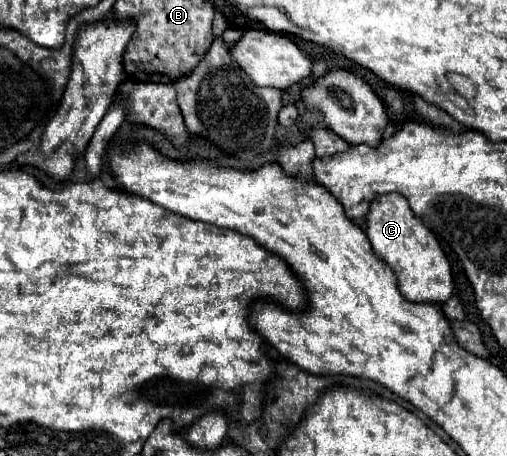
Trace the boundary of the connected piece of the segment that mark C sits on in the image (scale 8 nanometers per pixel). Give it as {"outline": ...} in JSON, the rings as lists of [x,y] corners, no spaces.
{"outline":[[[385,194],[373,200],[367,214],[367,236],[377,256],[393,268],[399,280],[399,290],[407,300],[433,304],[449,300],[453,292],[453,276],[447,256],[441,250],[435,234],[411,212],[403,196]]]}

